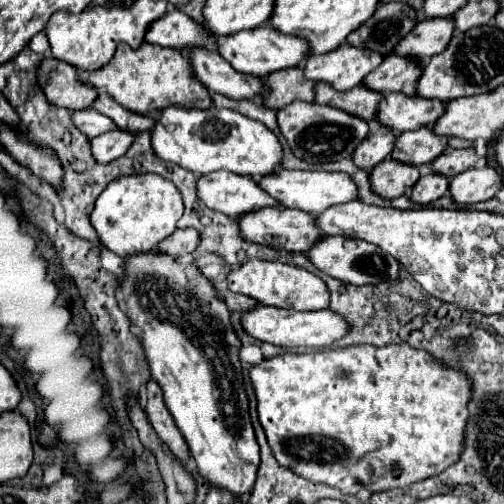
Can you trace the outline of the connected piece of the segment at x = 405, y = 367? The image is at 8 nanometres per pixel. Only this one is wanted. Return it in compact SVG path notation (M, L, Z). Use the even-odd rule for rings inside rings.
M408 343L400 345L388 345L388 347L374 347L374 345L350 345L350 347L338 347L338 349L324 349L316 353L302 353L302 355L280 355L272 359L264 359L260 365L254 365L250 369L250 377L256 389L258 397L258 417L266 431L268 443L278 459L280 465L292 469L294 473L306 477L308 481L330 485L340 489L344 495L356 495L358 491L386 491L396 487L410 487L414 483L420 483L432 475L440 475L444 469L460 461L460 455L464 453L464 433L468 423L468 405L474 397L472 393L472 381L470 377L464 377L464 369L456 369L450 365L444 365L436 361L430 353L422 349L414 349Z

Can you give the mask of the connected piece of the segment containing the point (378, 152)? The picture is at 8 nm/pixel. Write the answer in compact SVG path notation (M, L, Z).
M370 121L368 125L370 125L370 131L366 139L356 147L352 159L358 167L370 171L392 153L396 143L396 133L376 121Z

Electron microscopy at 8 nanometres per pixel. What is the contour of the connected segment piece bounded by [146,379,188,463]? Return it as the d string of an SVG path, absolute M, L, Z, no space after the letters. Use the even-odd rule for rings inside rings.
M148 381L146 383L146 397L148 397L148 403L146 403L146 415L152 423L152 427L156 429L158 437L164 441L164 445L182 461L186 463L188 459L188 445L180 433L180 429L176 427L164 399L162 399L162 393L160 393L160 387L156 381Z

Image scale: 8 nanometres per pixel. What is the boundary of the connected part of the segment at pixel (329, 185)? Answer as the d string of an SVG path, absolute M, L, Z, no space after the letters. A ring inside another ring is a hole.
M282 169L276 173L276 177L262 177L258 181L266 193L270 193L280 205L292 207L292 209L302 209L310 215L320 215L328 207L338 205L338 203L348 203L358 199L358 187L348 177L348 173L328 173L328 171L288 171Z

